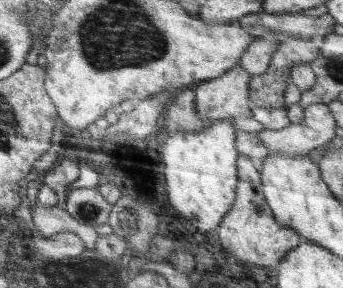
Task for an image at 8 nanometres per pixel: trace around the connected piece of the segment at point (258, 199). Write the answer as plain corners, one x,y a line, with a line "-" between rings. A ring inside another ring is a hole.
241,154
238,156
237,166
237,198
215,230
214,237
220,237
222,247
239,262
251,262
261,268
277,268
291,249
300,246
302,238
293,228
279,224
275,219
262,188
261,172
254,162
245,157
245,154

